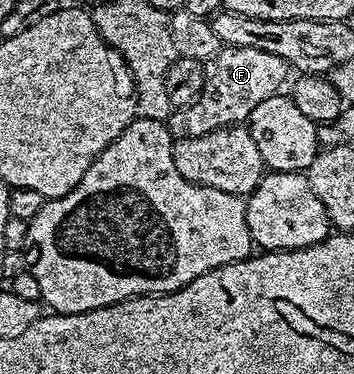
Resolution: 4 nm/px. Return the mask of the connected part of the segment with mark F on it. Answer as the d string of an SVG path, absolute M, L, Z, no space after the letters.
M220 46L217 57L204 63L205 85L203 92L188 107L176 107L165 121L172 140L190 135L213 133L213 129L243 125L250 120L253 109L269 97L280 94L288 82L287 62L277 53L265 53L265 49Z

